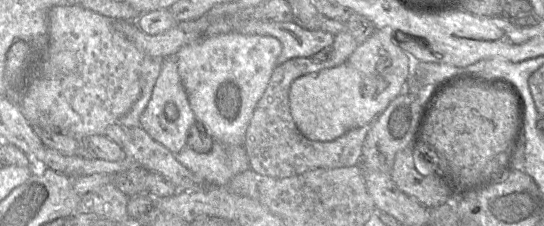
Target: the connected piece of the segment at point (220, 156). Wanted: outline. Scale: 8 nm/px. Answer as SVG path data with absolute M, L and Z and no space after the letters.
M214 141L207 153L197 153L186 146L175 158L208 186L225 187L235 175L250 168L244 145L226 145L218 141Z

